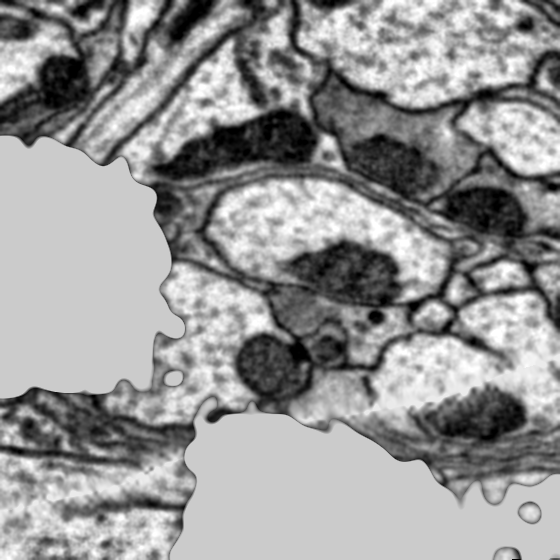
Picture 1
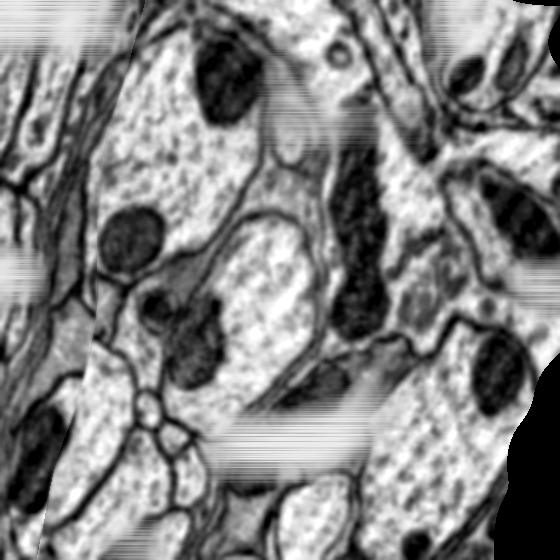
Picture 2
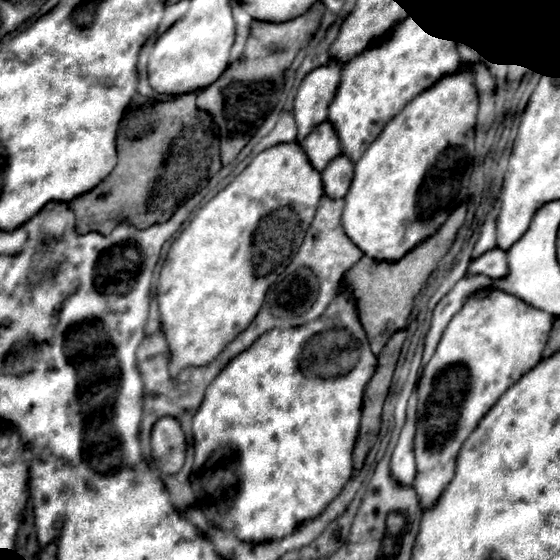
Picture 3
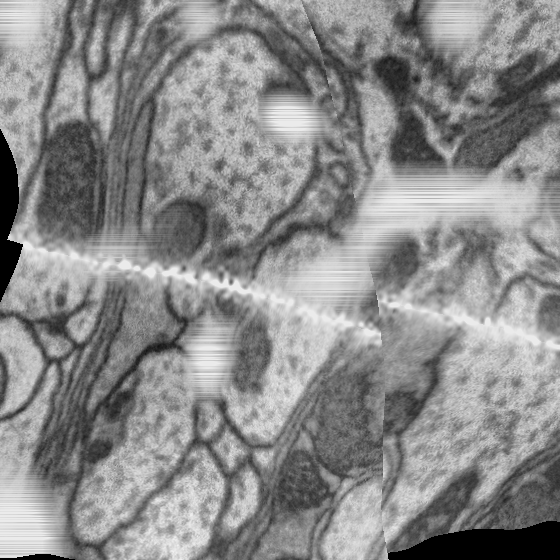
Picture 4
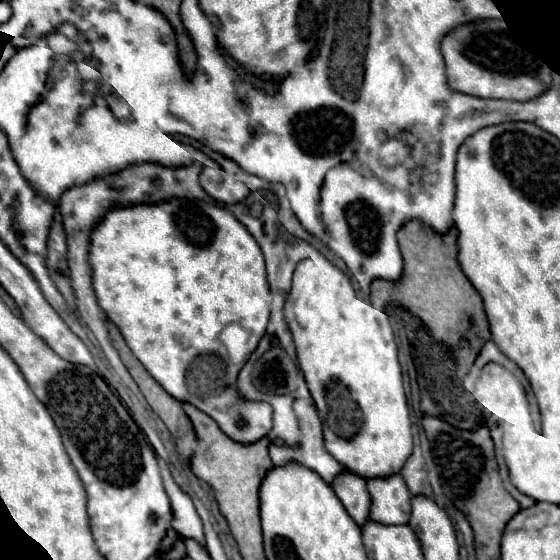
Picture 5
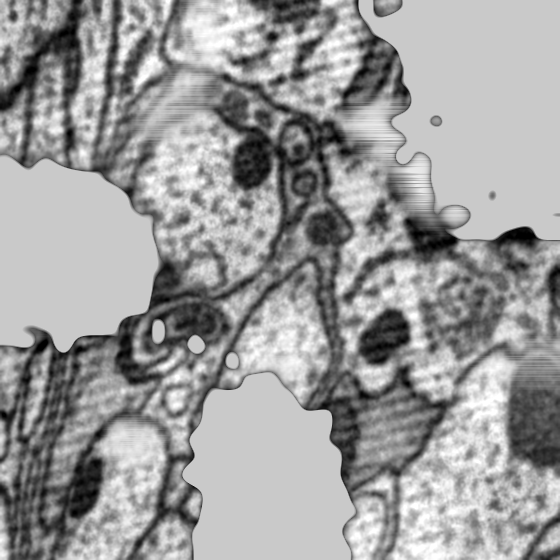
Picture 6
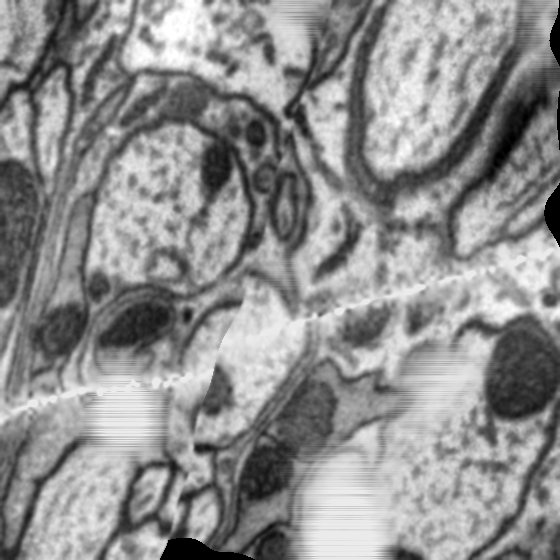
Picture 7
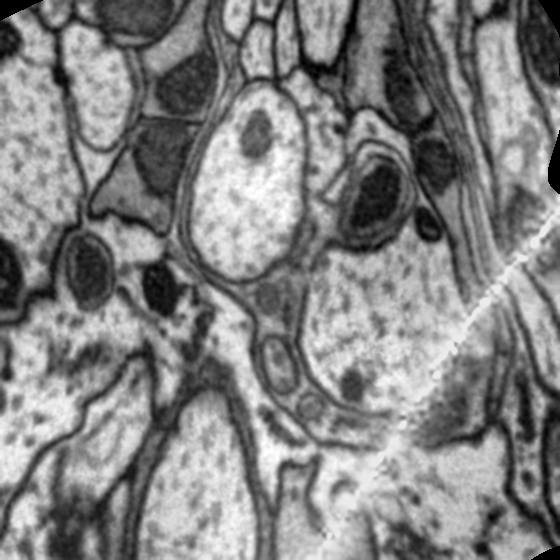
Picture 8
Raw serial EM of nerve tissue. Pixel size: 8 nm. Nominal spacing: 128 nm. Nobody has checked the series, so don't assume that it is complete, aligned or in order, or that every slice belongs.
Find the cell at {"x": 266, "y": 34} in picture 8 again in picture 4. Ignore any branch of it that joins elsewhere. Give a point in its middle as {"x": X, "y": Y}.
{"x": 231, "y": 450}

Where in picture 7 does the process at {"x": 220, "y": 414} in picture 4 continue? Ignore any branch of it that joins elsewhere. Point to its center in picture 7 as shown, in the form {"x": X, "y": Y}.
{"x": 148, "y": 491}

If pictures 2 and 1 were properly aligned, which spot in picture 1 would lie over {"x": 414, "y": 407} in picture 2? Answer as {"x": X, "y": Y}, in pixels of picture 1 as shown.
{"x": 391, "y": 65}

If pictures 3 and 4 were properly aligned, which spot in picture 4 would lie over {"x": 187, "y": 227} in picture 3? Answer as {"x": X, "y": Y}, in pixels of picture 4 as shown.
{"x": 336, "y": 344}

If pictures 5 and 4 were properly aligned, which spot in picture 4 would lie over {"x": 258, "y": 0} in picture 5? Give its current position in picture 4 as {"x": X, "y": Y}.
{"x": 487, "y": 45}

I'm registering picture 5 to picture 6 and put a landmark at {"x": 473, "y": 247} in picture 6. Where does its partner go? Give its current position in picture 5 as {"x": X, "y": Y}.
{"x": 376, "y": 106}

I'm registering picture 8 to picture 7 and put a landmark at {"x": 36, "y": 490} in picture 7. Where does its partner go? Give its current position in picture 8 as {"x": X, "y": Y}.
{"x": 365, "y": 25}

